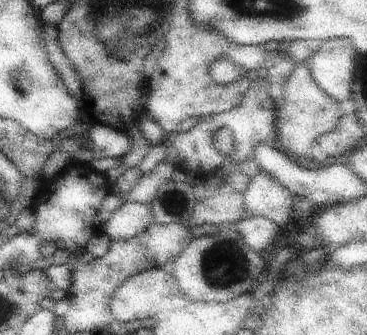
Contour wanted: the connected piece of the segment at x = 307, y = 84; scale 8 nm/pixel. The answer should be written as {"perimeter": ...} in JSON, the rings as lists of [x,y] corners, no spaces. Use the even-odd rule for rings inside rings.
{"perimeter":[[[302,61],[296,63],[286,91],[284,91],[284,107],[276,113],[276,137],[278,137],[278,147],[282,147],[282,151],[294,161],[294,159],[306,159],[306,161],[318,161],[320,153],[318,149],[318,139],[324,137],[326,133],[332,133],[340,119],[342,119],[342,111],[336,103],[336,99],[332,99],[328,93],[324,93],[316,81],[310,75],[310,61]]]}

